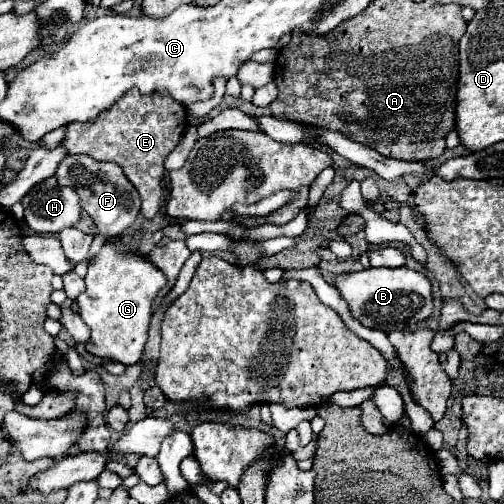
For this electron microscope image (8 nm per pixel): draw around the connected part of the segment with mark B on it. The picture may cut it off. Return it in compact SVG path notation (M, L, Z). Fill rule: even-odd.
M409 267L399 269L365 269L357 273L337 275L335 281L341 297L349 303L349 309L357 321L371 329L385 329L385 333L397 329L411 329L431 317L433 291L427 275Z

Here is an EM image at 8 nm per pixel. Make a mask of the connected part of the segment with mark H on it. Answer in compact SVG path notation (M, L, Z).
M55 177L31 187L21 205L25 207L25 223L45 235L57 235L67 227L75 227L83 215L79 195L71 187L61 187Z

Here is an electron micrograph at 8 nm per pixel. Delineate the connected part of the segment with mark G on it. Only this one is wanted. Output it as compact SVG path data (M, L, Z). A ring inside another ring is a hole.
M105 243L89 263L85 283L87 289L77 297L77 307L81 319L91 329L87 351L99 357L113 357L123 365L137 363L147 343L153 301L167 283L163 271L159 271L147 255L123 249L119 243Z

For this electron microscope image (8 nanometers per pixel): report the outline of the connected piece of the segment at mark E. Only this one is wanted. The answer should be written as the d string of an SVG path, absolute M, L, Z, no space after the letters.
M131 89L115 107L99 113L95 121L71 123L63 143L69 153L83 153L97 161L115 161L121 165L127 179L141 195L141 215L153 219L161 209L163 161L179 143L185 129L187 113L183 105L175 103L171 97L141 95L137 89Z

